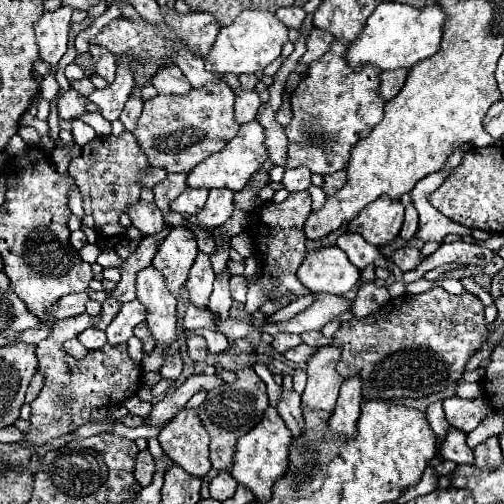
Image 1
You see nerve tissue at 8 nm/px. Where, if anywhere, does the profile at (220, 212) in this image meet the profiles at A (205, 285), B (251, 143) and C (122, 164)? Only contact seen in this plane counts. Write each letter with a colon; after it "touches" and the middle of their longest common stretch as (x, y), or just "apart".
A: apart
B: touches (221, 188)
C: apart

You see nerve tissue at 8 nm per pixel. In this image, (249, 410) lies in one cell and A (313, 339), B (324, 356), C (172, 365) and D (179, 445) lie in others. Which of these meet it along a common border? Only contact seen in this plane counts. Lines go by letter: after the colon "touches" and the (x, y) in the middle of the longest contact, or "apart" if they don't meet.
A: apart
B: apart
C: apart
D: touches (209, 437)

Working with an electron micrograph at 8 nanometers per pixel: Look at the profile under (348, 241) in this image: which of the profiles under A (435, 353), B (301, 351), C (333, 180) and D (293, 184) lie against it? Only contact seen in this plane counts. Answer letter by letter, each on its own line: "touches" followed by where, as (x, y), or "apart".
A: apart
B: apart
C: apart
D: apart

